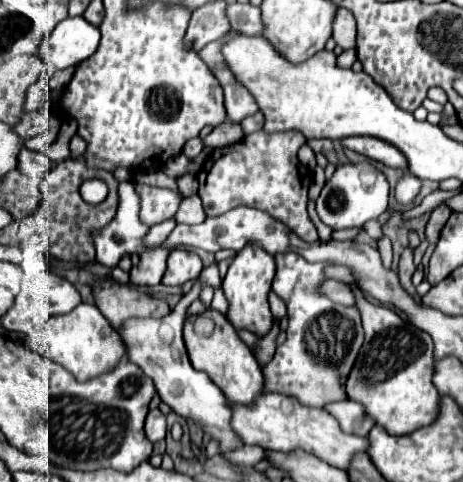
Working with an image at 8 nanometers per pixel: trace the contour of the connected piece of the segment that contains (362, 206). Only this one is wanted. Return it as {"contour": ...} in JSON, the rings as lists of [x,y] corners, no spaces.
{"contour":[[[349,163],[337,167],[331,181],[325,183],[319,199],[317,199],[317,215],[331,229],[347,229],[347,227],[363,227],[365,221],[377,219],[387,211],[389,201],[389,183],[381,171],[377,171],[369,163]]]}

